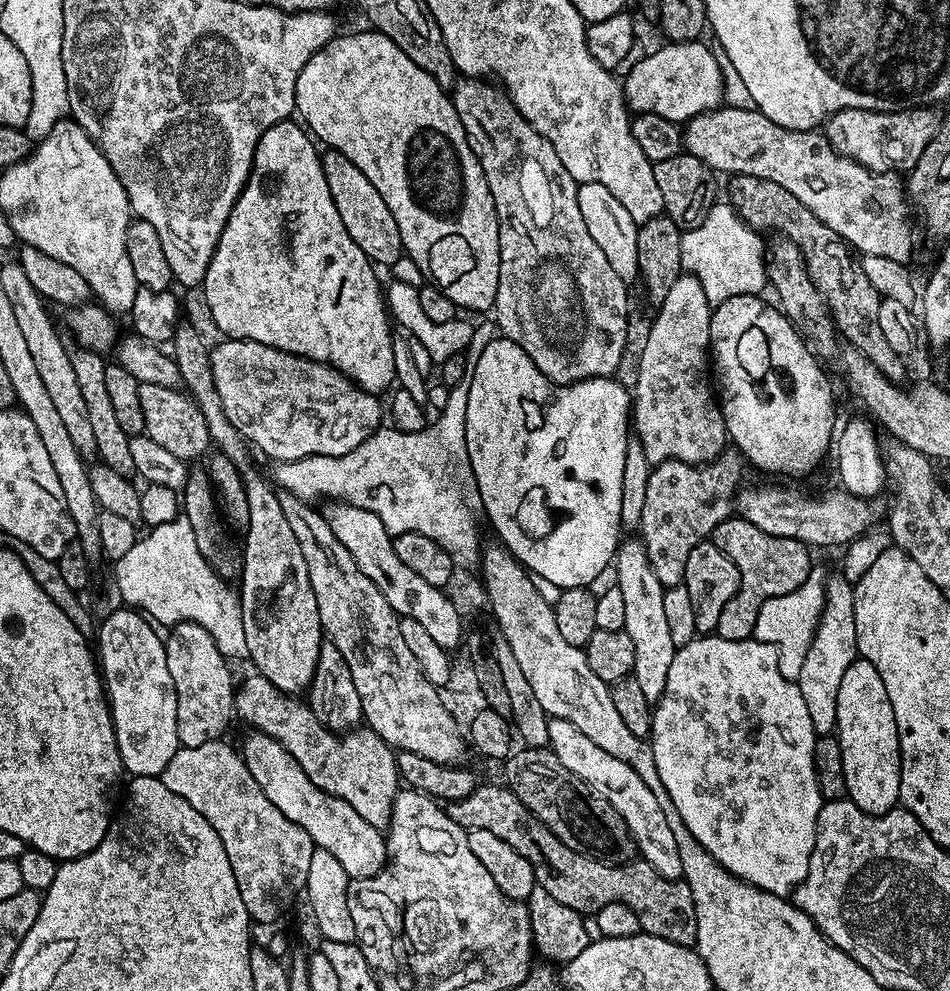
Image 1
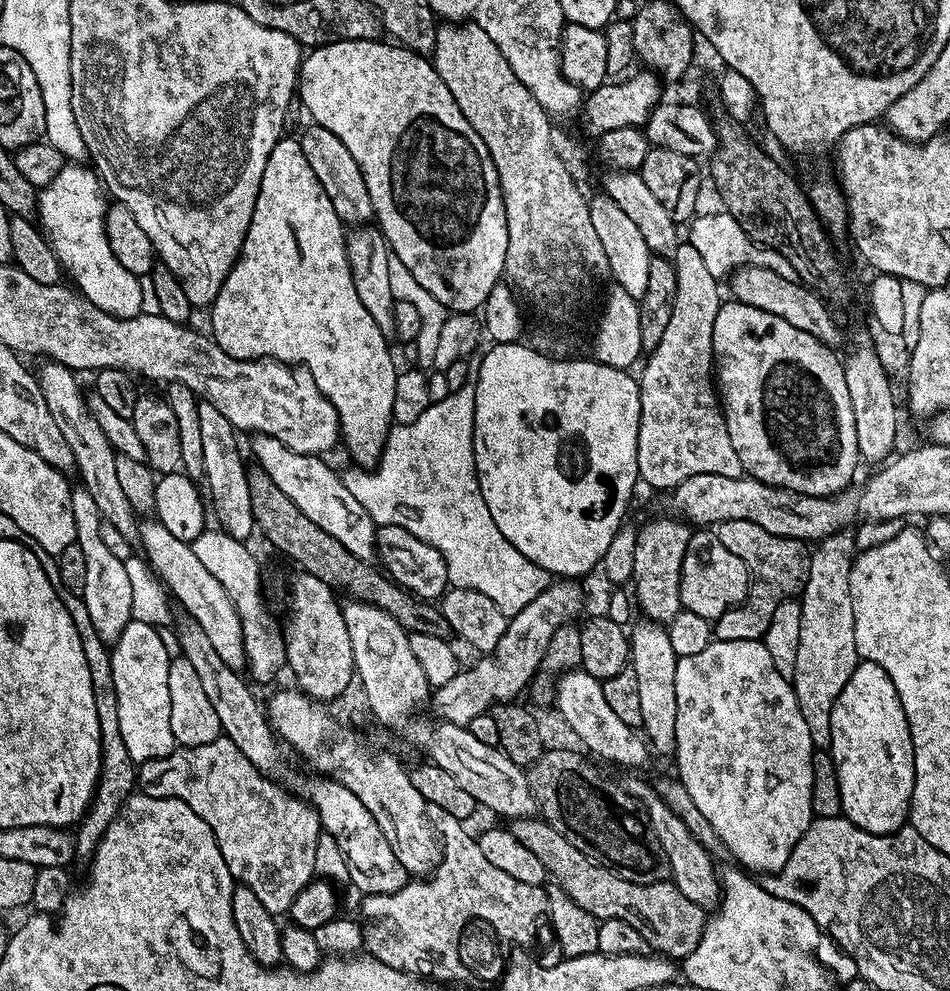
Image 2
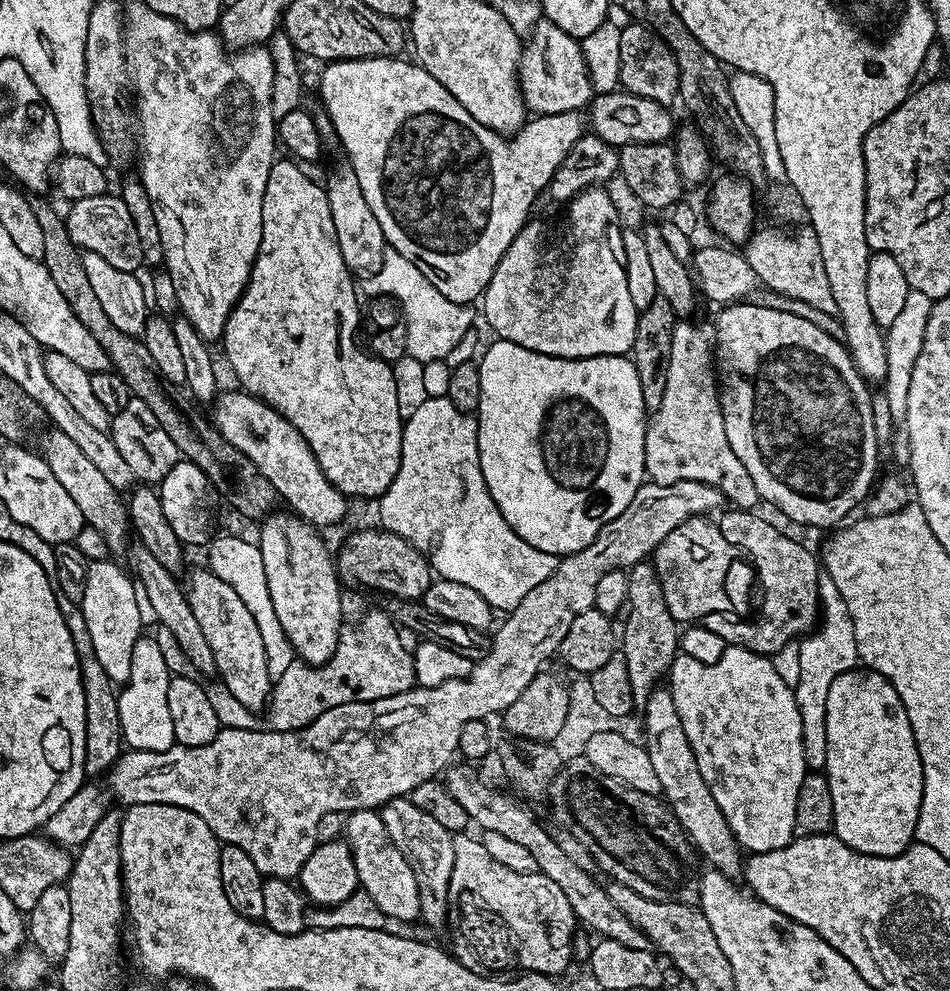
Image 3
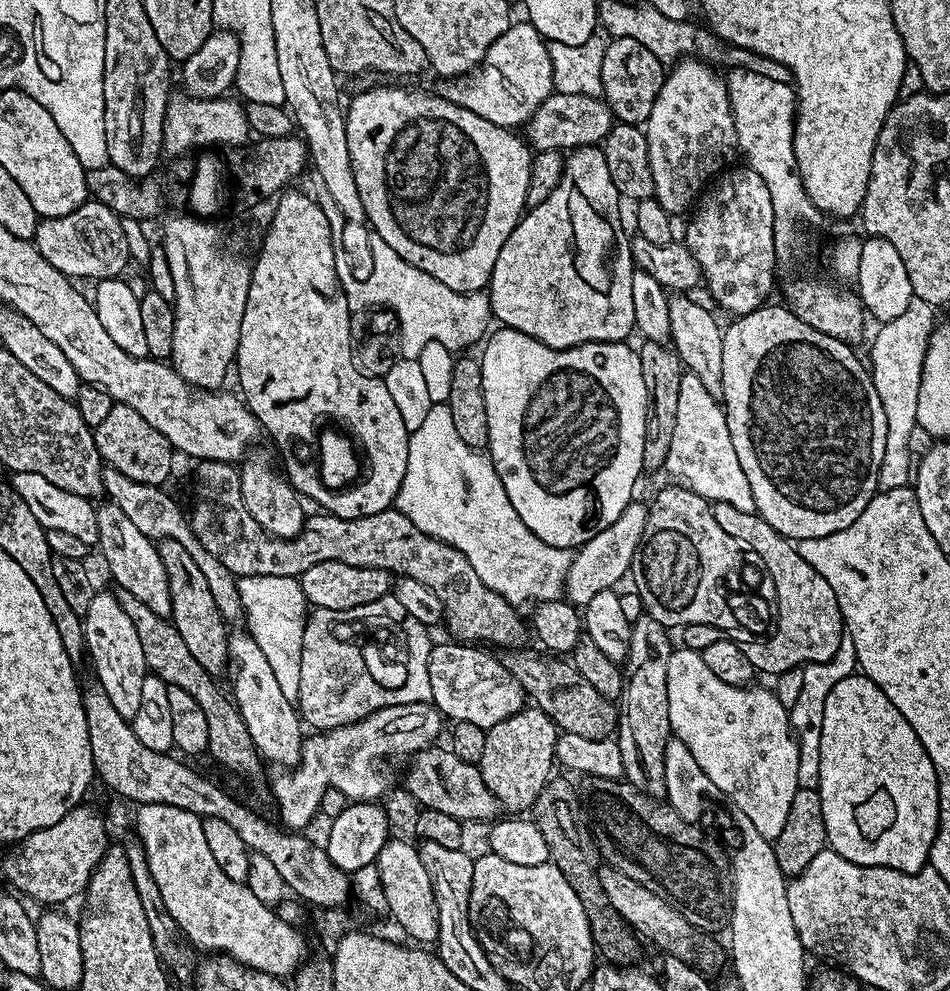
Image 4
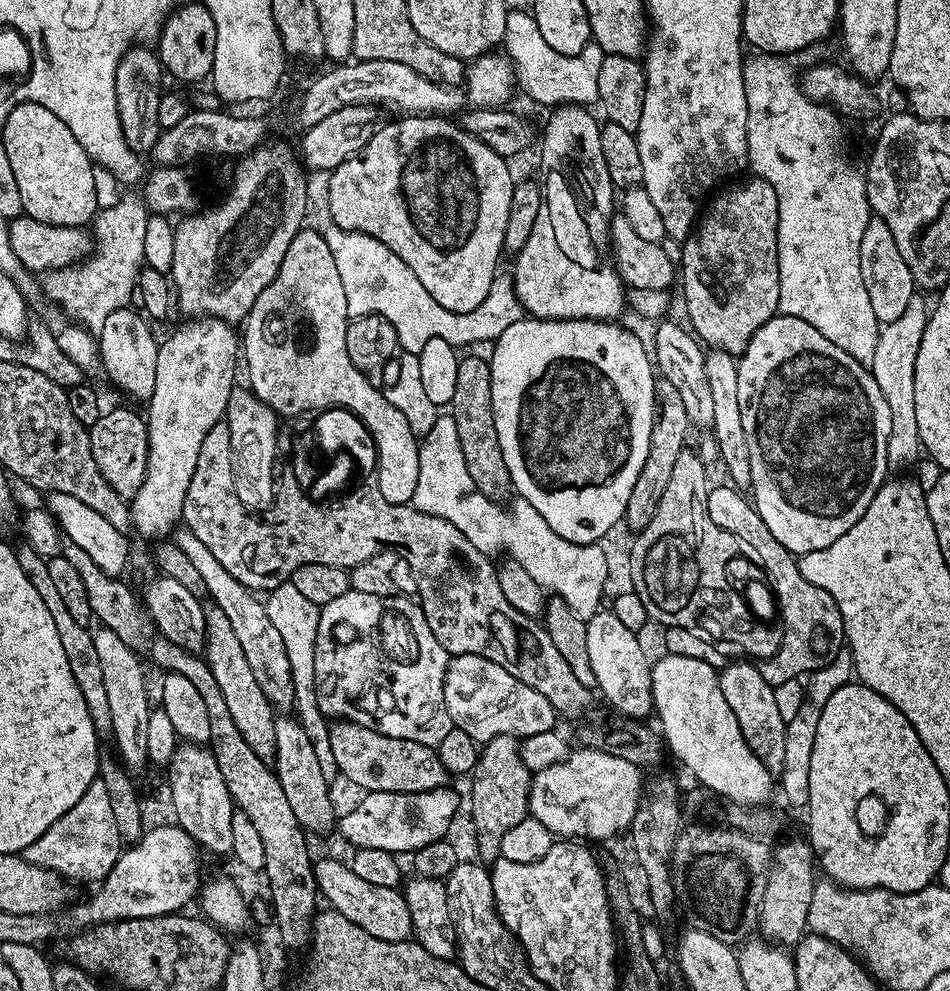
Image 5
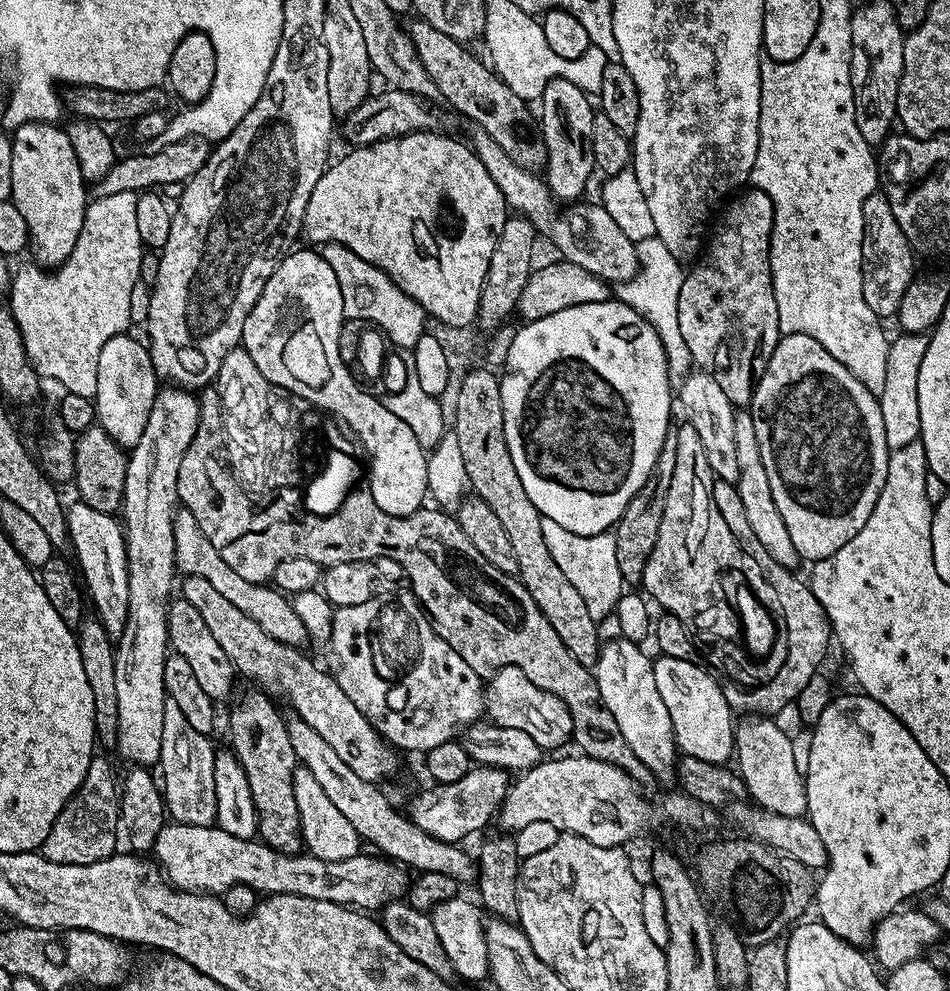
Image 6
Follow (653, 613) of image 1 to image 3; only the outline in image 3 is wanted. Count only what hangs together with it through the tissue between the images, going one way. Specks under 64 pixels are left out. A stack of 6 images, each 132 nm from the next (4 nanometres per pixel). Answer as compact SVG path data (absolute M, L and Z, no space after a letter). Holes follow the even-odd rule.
M658 686L652 691L650 698L642 705L642 717L644 748L650 754L650 763L658 773L663 799L675 814L676 821L692 841L693 849L703 859L705 856L711 867L716 868L723 876L739 877L742 872L742 849L718 802L714 802L714 794L710 794L710 786L706 786L702 770L698 770L698 758L694 758L694 750L690 746L690 738L686 738L686 730L682 730L682 718L678 718L678 709L674 707L671 687Z

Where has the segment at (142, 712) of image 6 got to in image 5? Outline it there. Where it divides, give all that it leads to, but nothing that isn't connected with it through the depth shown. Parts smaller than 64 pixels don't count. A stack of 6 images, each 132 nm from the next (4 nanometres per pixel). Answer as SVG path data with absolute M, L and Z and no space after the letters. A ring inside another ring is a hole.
M188 318L183 321L185 324L181 326L180 329L177 330L173 336L168 336L165 340L162 340L162 343L158 347L158 374L154 378L154 390L152 391L152 397L146 402L146 408L148 408L148 412L146 411L146 423L148 426L148 457L146 458L146 476L142 478L142 486L138 486L138 494L133 498L130 502L131 505L131 514L132 514L132 527L134 529L135 535L140 536L160 536L156 538L164 538L164 536L173 531L177 527L178 521L184 515L184 503L186 502L186 490L190 486L190 478L194 478L194 466L198 466L198 450L202 450L202 441L206 438L206 434L210 434L210 426L214 426L215 424L221 423L224 420L224 411L228 409L228 402L230 400L230 394L232 393L234 385L237 383L236 380L236 360L238 364L238 332L233 325L229 324L227 320L217 320L215 318Z

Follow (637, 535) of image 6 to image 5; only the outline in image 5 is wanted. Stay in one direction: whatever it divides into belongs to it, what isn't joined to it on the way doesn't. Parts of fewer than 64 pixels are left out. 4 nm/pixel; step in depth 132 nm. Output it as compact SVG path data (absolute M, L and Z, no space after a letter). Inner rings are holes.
M657 379L654 386L656 395L656 417L650 430L650 451L646 453L646 466L642 466L642 474L638 474L638 482L634 482L634 490L630 490L630 502L626 502L623 523L629 524L633 530L650 526L654 514L658 511L658 502L662 502L662 493L670 483L670 473L674 470L674 461L678 454L686 450L684 444L688 440L690 421L686 414L686 405L678 394L678 389L669 380Z

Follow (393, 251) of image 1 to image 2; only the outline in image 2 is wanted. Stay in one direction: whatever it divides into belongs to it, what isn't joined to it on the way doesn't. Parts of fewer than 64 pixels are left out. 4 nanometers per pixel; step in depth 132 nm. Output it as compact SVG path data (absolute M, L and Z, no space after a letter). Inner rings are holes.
M315 122L309 125L298 138L302 146L302 156L317 175L318 182L321 182L326 196L334 205L335 213L348 226L362 226L369 223L375 217L375 212L358 162L355 161L350 150L343 145L342 140L330 133L330 130Z

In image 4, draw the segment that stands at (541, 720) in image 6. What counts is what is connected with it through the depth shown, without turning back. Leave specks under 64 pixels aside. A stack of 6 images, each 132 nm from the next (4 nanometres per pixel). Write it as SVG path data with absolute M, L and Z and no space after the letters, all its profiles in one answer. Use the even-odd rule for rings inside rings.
M467 642L451 643L433 643L429 654L431 703L441 716L452 722L474 722L474 726L487 730L525 707L526 695L522 686L497 662L491 651Z

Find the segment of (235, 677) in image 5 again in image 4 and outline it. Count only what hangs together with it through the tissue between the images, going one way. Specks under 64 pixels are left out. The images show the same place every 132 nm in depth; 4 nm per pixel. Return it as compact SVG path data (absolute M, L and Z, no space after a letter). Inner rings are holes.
M162 540L156 544L158 554L162 558L162 567L166 570L166 578L170 582L170 600L172 602L172 625L182 634L182 642L194 654L195 660L201 664L212 676L223 677L222 674L229 667L228 637L229 625L225 617L218 610L218 602L214 602L214 594L210 594L210 582L206 582L206 574L198 570L198 562L190 558L186 546L182 542Z

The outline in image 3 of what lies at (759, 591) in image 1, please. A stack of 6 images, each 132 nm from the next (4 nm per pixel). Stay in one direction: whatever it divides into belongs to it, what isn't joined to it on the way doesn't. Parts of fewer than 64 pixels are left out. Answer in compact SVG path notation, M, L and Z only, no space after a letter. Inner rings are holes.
M733 507L732 512L719 513L718 523L722 538L737 550L749 552L753 556L756 576L764 591L764 601L756 620L728 620L723 612L715 612L704 617L702 623L706 630L718 634L725 645L745 648L757 652L759 656L771 657L772 653L782 650L782 646L793 643L797 638L811 633L820 619L820 595L818 586L822 575L822 564L804 544L799 544L792 536L787 536L780 528L775 528L768 520L763 520L752 510Z

